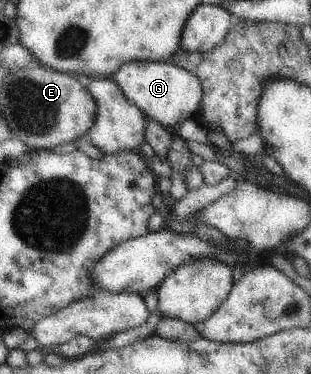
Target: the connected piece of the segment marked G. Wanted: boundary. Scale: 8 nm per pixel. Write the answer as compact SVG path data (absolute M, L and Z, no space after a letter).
M146 60L124 64L112 78L124 92L124 95L137 105L148 117L164 128L171 129L186 119L194 118L199 111L203 96L201 81L188 70L166 62Z

